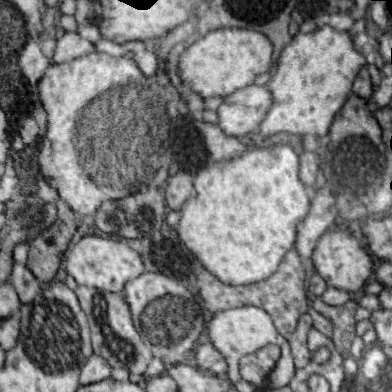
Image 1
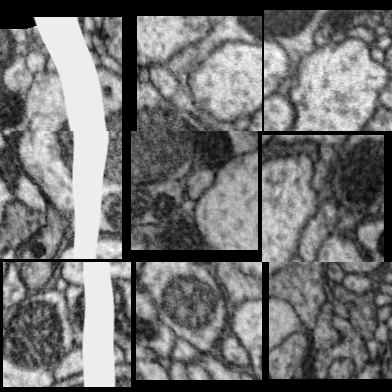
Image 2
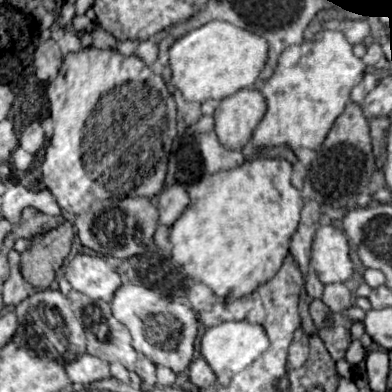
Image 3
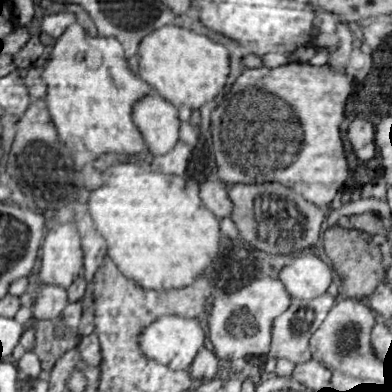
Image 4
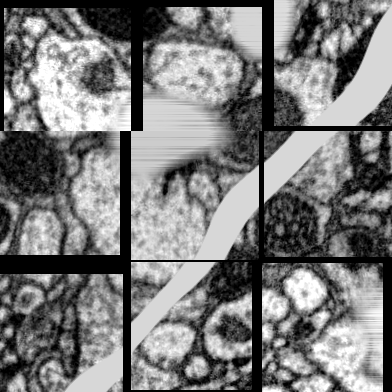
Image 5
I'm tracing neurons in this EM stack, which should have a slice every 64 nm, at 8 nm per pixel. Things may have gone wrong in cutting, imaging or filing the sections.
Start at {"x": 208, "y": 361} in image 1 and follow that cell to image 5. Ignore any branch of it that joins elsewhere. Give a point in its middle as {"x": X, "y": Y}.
{"x": 197, "y": 368}

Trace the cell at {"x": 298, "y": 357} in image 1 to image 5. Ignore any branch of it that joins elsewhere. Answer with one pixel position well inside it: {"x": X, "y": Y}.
{"x": 65, "y": 346}

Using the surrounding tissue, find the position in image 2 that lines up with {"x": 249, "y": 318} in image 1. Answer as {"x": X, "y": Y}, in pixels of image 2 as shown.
{"x": 274, "y": 308}

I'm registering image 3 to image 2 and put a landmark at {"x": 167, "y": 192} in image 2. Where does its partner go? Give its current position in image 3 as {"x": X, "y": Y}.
{"x": 142, "y": 214}

